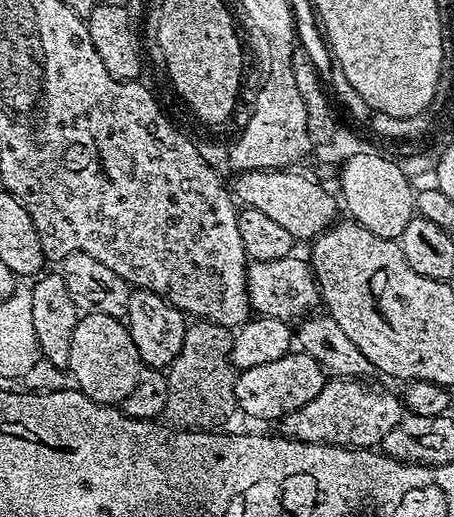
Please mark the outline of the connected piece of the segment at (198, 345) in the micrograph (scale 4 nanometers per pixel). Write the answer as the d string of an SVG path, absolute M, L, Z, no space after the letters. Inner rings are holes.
M198 320L187 325L184 344L180 344L176 360L168 367L168 404L164 418L169 425L179 430L208 430L217 427L217 422L229 412L230 406L232 410L235 405L236 371L230 359L231 337L231 331L227 327L218 326L209 320Z

